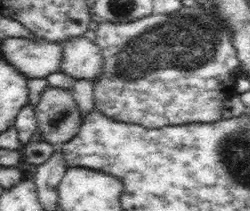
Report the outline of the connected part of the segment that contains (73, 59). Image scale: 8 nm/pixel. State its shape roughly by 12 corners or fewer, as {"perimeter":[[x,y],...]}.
{"perimeter":[[88,38],[62,40],[60,71],[95,82],[104,70],[100,47]]}

